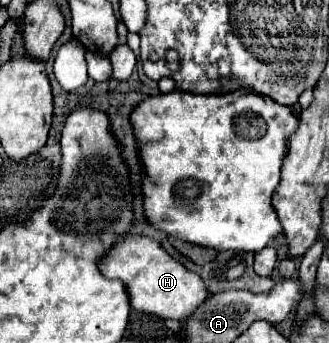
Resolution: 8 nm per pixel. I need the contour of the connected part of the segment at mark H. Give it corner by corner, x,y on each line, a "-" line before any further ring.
129,234
129,238
127,236
121,238
113,246
113,250
103,258
101,270
107,278
119,278
125,284
125,288
129,290
131,306
135,310
145,314
155,314
163,320
173,318
185,322
207,300
209,294
199,274
187,270
159,242
147,236

